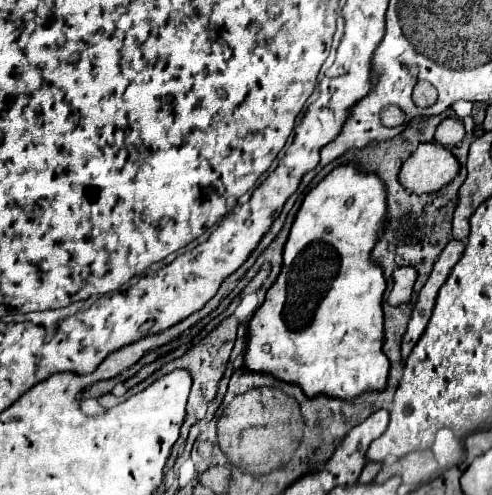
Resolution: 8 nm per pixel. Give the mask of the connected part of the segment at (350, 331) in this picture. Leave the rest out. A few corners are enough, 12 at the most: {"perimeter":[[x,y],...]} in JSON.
{"perimeter":[[380,177],[306,195],[246,371],[386,387]]}

